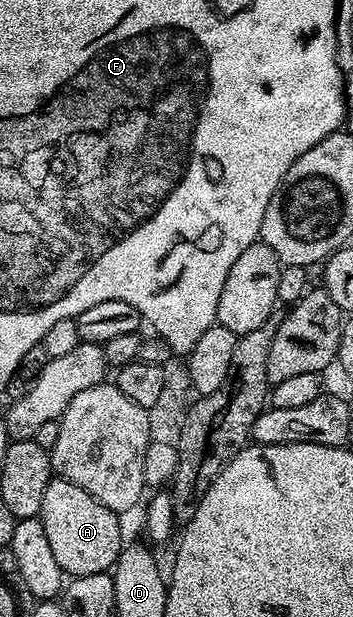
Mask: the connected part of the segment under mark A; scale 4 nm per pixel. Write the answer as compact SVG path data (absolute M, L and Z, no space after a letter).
M51 479L48 483L48 491L44 491L44 503L40 520L44 532L48 534L48 543L52 546L56 563L60 563L63 574L71 578L84 575L96 575L97 573L110 573L114 564L118 562L118 556L122 554L124 538L122 538L122 525L119 514L114 513L104 503L97 501L84 487L76 487L76 483L61 479Z

